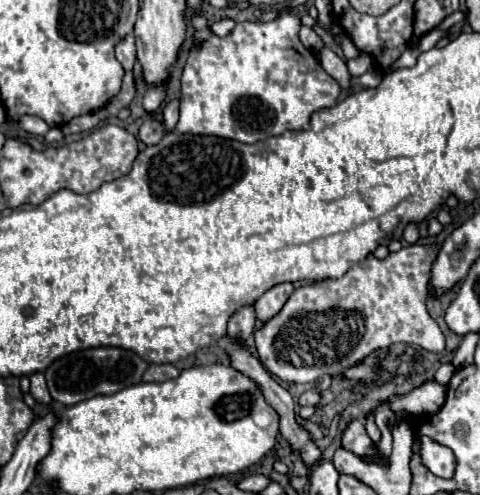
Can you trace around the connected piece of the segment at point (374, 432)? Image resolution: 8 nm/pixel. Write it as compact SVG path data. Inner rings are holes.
M373 410L368 414L368 416L364 422L364 425L365 425L368 435L370 436L372 441L374 443L378 443L379 440L381 439L381 432L378 429L378 427L376 426L374 418L375 418L375 416L374 416L374 410Z

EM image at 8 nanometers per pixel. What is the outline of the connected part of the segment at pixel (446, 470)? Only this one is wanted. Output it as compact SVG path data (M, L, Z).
M421 440L421 456L423 456L423 464L427 464L427 468L437 476L443 476L443 478L453 476L455 456L449 448L443 448L433 440Z

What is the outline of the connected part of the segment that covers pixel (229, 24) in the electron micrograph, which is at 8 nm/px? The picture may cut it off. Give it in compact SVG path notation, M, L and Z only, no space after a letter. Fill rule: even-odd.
M221 20L221 22L215 22L215 24L211 26L211 32L213 32L215 36L227 36L227 34L231 34L233 28L235 28L235 22L233 22L233 20Z

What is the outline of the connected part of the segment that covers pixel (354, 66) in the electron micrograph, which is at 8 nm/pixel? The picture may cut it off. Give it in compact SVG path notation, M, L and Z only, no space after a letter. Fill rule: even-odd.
M363 52L359 58L349 60L349 62L347 62L347 66L349 66L351 76L353 76L353 78L357 78L357 76L361 76L361 74L365 74L365 72L369 72L369 70L373 68L373 60L371 60L371 56L367 56L367 54Z

